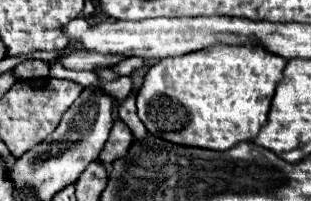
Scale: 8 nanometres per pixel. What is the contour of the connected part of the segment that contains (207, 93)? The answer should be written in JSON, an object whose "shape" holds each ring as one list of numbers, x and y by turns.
{"shape":[[217,44,213,48,159,60,149,68,141,90,137,90,137,114,147,130,167,142,205,150,229,150,239,142,251,142,267,122,275,86,285,70,285,60,251,46]]}

